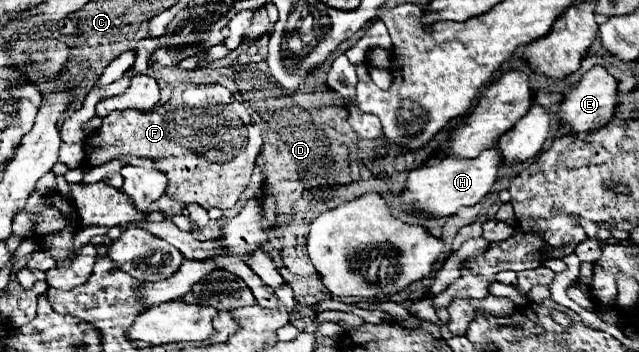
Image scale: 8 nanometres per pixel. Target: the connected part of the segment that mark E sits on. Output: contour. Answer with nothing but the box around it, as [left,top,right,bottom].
[559,65,619,139]

